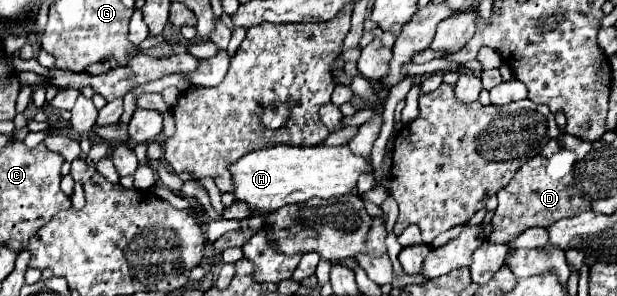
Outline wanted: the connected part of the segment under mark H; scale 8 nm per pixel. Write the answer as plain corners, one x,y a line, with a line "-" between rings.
347,144
341,146
269,146
255,152
245,154
239,158
231,168
233,182
235,182
235,198
241,202
247,202
251,210
259,212
275,212
285,204
299,204
307,202
309,198
333,198
351,194
357,186
357,180
361,174
371,174
373,166
369,158
355,156

